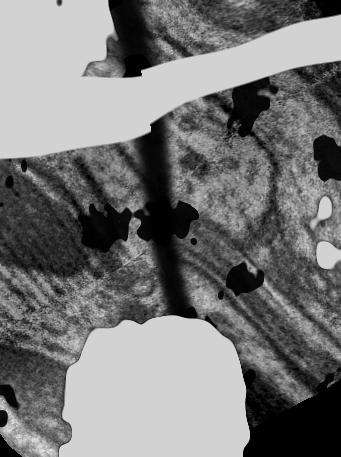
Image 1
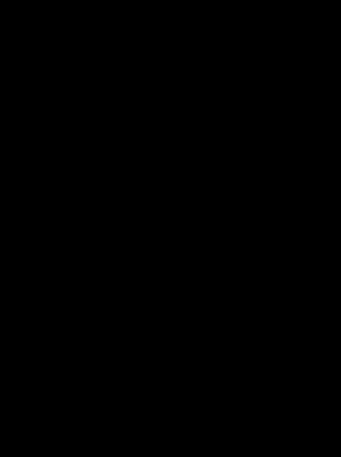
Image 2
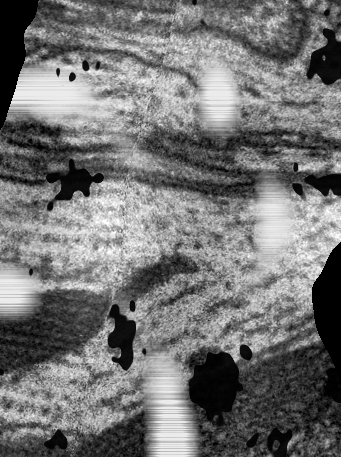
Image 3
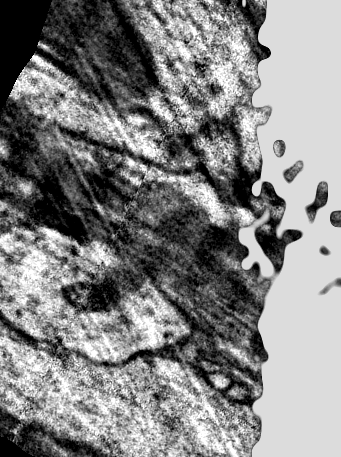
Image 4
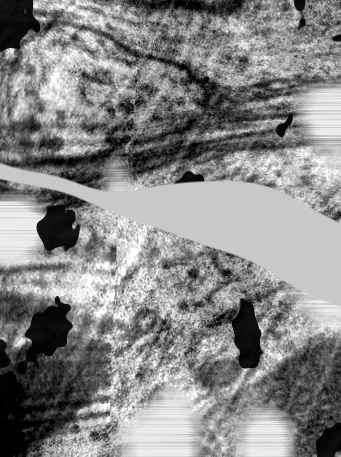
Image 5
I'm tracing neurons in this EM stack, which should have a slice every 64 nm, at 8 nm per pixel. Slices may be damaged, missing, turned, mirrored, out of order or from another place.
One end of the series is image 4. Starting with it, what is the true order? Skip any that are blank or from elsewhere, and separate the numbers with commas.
4, 1, 5, 3

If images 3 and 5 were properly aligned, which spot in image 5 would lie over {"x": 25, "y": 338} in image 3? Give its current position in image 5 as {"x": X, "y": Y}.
{"x": 35, "y": 409}

